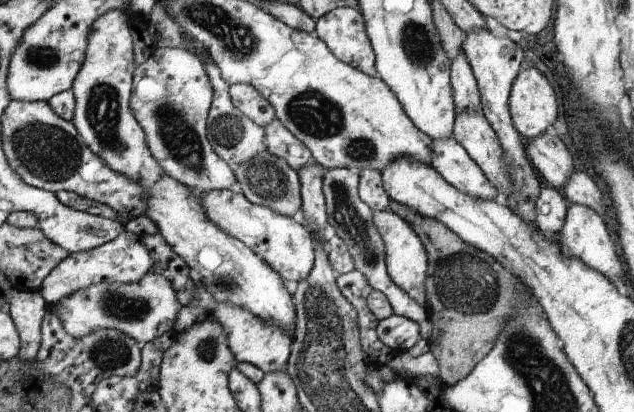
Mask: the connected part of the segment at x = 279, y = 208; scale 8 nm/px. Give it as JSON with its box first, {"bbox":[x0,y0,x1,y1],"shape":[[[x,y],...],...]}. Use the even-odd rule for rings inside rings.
{"bbox":[233,151,303,217],"shape":[[[265,151],[256,157],[251,157],[249,161],[243,161],[233,167],[233,170],[243,192],[242,195],[245,195],[255,205],[269,207],[287,217],[293,217],[303,207],[299,173],[292,169],[292,166],[283,157],[277,157],[277,155]]]}

